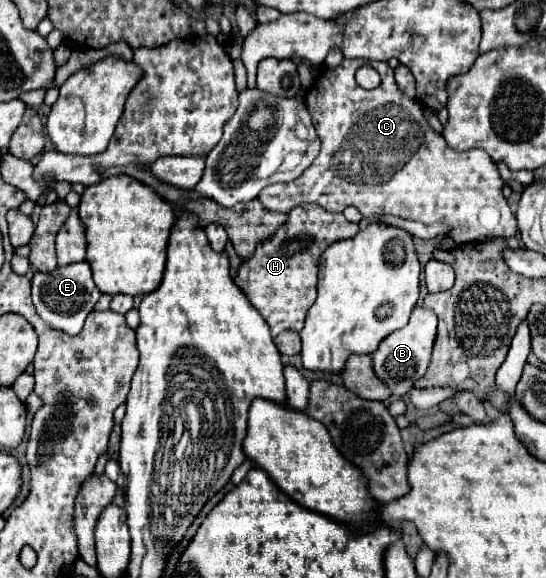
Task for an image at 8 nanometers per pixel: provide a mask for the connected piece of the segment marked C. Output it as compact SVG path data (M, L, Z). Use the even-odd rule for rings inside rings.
M344 59L336 69L322 67L320 77L308 89L306 107L322 141L320 155L298 179L266 187L258 195L258 201L264 205L264 209L288 215L298 205L318 203L326 211L342 213L348 205L352 205L364 217L378 217L382 213L390 213L424 225L446 223L450 227L448 235L456 241L456 245L482 241L486 237L516 237L518 221L506 197L502 195L504 181L492 159L480 149L472 149L468 153L456 153L448 149L444 137L436 135L426 123L422 105L416 99L408 99L400 93L394 81L394 71L388 67L388 63L368 59ZM364 65L372 65L382 77L382 83L372 91L358 87L358 83L354 81L356 69ZM394 163L404 165L392 175Z

